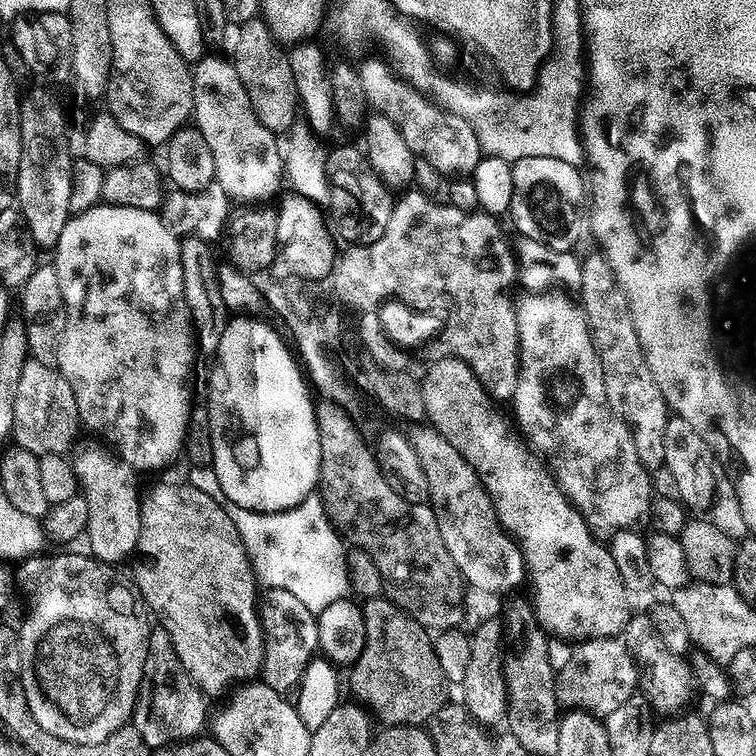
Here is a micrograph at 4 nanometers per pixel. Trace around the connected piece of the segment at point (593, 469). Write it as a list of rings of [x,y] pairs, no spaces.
[[[543,290],[540,292],[525,291],[524,297],[515,301],[516,322],[518,324],[518,338],[520,339],[520,369],[518,370],[518,384],[512,395],[510,407],[516,411],[516,424],[519,435],[523,437],[529,448],[544,461],[552,477],[556,480],[556,485],[564,491],[566,498],[572,503],[573,507],[580,512],[585,523],[593,533],[611,534],[620,532],[623,528],[639,529],[640,523],[647,521],[650,517],[650,502],[654,495],[652,491],[652,477],[649,469],[642,466],[638,458],[638,452],[634,450],[634,438],[630,434],[623,422],[612,412],[612,407],[608,405],[606,398],[606,382],[602,378],[602,362],[599,354],[594,350],[592,335],[586,322],[584,309],[580,307],[575,299],[567,296],[564,290]]]

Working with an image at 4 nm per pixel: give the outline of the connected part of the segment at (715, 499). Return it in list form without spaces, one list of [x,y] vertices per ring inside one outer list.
[[[675,414],[669,415],[666,422],[664,467],[670,470],[670,474],[674,474],[679,501],[689,513],[710,522],[710,526],[718,526],[718,530],[722,530],[722,534],[731,540],[739,542],[749,535],[746,518],[742,518],[742,506],[738,502],[733,477],[716,459],[716,453],[705,443],[702,434],[698,434],[698,430],[694,430],[686,418]]]

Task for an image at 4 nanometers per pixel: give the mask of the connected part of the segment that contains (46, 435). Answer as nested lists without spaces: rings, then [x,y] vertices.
[[[28,359],[22,366],[22,374],[18,377],[18,390],[14,390],[11,439],[15,447],[25,448],[37,457],[46,454],[64,454],[77,439],[76,428],[80,427],[78,402],[74,402],[70,382],[66,382],[59,368],[42,366],[42,362]]]

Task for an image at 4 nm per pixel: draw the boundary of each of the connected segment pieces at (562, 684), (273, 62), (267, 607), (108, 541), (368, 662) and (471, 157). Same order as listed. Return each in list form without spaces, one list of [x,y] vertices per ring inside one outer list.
[[[620,638],[581,640],[556,673],[556,701],[561,709],[588,712],[603,718],[614,714],[622,702],[638,692],[636,663],[628,653],[628,646]]]
[[[263,19],[245,20],[236,32],[236,45],[232,48],[230,59],[246,86],[250,106],[258,114],[258,122],[271,132],[283,134],[298,117],[299,95],[296,93],[294,75],[291,73],[289,53],[272,36]]]
[[[264,588],[258,596],[260,635],[263,637],[263,656],[260,659],[259,675],[263,683],[275,692],[288,694],[299,685],[304,671],[317,655],[317,617],[294,594],[277,588]]]
[[[103,443],[80,444],[71,449],[70,459],[76,475],[79,495],[86,502],[87,551],[97,560],[109,566],[119,565],[119,560],[137,551],[138,535],[138,492],[136,496],[136,469],[116,455]]]
[[[368,598],[363,601],[362,609],[364,613],[364,620],[365,620],[365,646],[362,650],[360,657],[356,660],[356,663],[351,665],[350,671],[352,672],[348,676],[348,680],[352,683],[352,692],[357,701],[377,721],[380,719],[379,722],[381,725],[384,726],[391,726],[393,724],[407,724],[409,726],[420,726],[427,722],[431,716],[434,715],[437,710],[446,703],[446,696],[444,696],[444,688],[446,689],[446,681],[444,675],[442,674],[442,666],[438,666],[438,660],[436,655],[434,654],[434,648],[432,646],[433,637],[430,635],[429,629],[423,628],[421,624],[417,623],[416,620],[409,620],[408,616],[405,615],[403,611],[396,604],[392,603],[390,600],[386,598]]]
[[[383,59],[368,60],[359,65],[362,90],[368,99],[368,107],[377,116],[385,116],[398,128],[406,146],[421,160],[430,162],[434,170],[449,178],[460,178],[476,169],[480,157],[480,143],[474,130],[461,116],[445,112],[433,104],[417,88],[405,83],[384,63]]]

